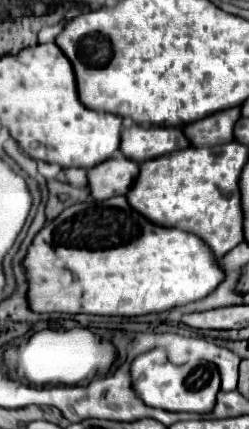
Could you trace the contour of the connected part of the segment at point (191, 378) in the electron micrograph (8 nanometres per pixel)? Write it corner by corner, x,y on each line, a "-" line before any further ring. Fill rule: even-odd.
152,349
138,355
130,365
132,389
146,401
148,407
158,407
166,411
192,411
192,413
210,413
216,403
216,393
220,391
220,373
218,367
210,361
188,361
176,365
168,359
164,349

